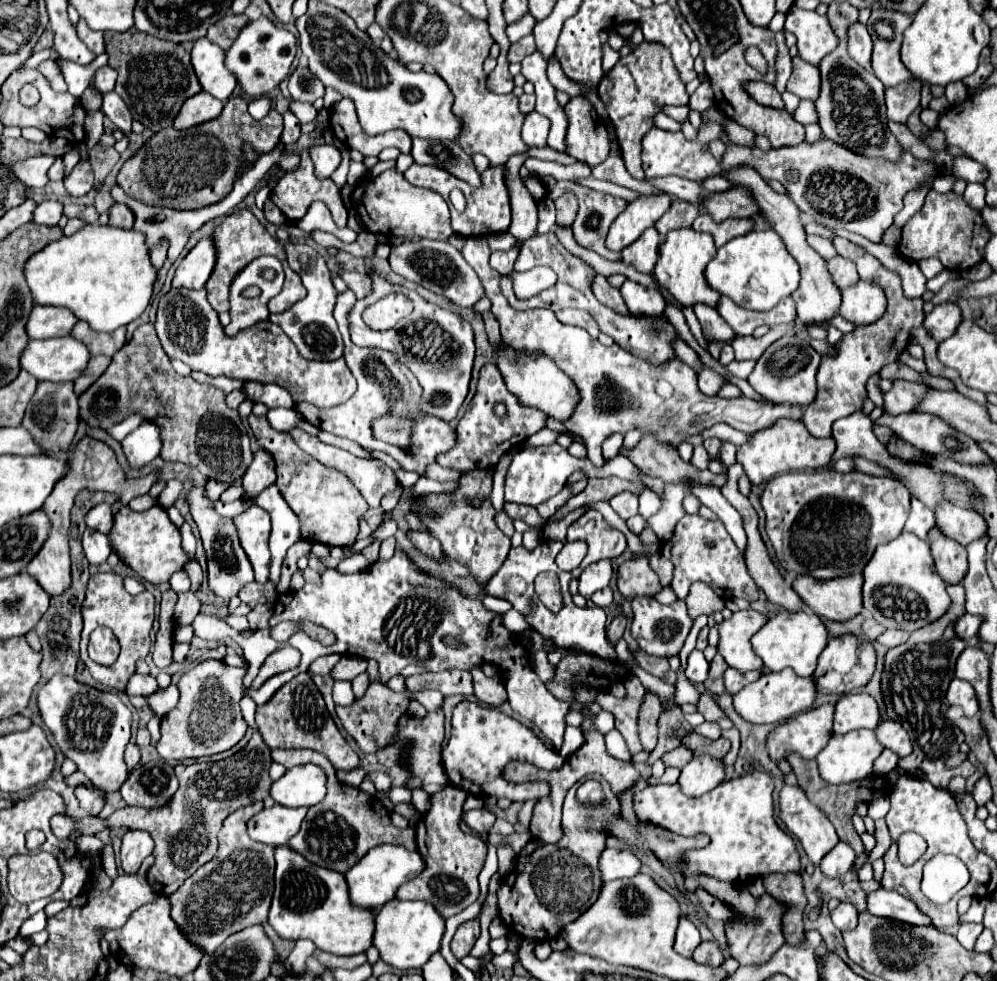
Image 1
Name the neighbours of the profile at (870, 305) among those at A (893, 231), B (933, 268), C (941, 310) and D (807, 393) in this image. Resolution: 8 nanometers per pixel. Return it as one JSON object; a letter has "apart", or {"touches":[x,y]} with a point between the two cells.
{"A":"apart","B":"apart","C":"apart","D":"apart"}

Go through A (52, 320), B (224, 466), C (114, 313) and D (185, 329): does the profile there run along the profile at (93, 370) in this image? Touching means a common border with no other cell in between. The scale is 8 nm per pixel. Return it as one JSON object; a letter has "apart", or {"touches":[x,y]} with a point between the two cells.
{"A":"apart","B":{"touches":[97,378]},"C":"apart","D":"apart"}

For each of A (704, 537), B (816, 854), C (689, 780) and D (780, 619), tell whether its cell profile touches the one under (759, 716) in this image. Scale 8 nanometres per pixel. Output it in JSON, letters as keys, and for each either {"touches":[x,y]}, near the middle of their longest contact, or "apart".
{"A":"apart","B":"apart","C":"apart","D":{"touches":[792,670]}}

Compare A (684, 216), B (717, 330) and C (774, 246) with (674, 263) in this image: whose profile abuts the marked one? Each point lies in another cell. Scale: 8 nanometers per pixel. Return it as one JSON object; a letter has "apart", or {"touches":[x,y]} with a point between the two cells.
{"A":{"touches":[676,229]},"B":{"touches":[704,303]},"C":{"touches":[705,278]}}

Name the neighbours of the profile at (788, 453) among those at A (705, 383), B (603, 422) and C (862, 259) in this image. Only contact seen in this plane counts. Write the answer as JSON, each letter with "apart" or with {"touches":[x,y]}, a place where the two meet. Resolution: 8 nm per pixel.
{"A":"apart","B":{"touches":[774,423]},"C":{"touches":[812,433]}}

